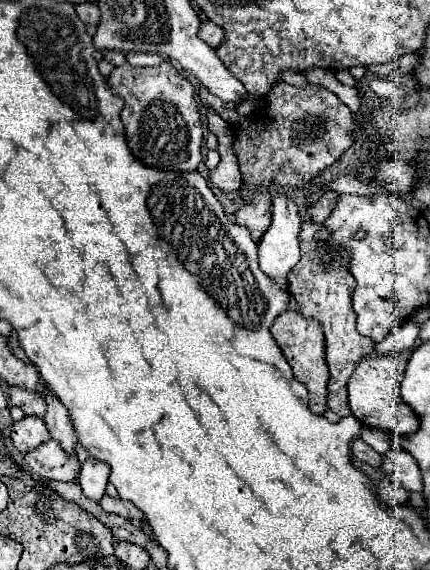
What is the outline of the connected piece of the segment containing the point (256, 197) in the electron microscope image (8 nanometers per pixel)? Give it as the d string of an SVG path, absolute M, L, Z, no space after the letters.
M256 189L250 197L250 203L240 207L236 213L236 223L248 227L252 231L254 241L260 241L260 237L272 223L270 205L272 205L270 193L266 189Z

